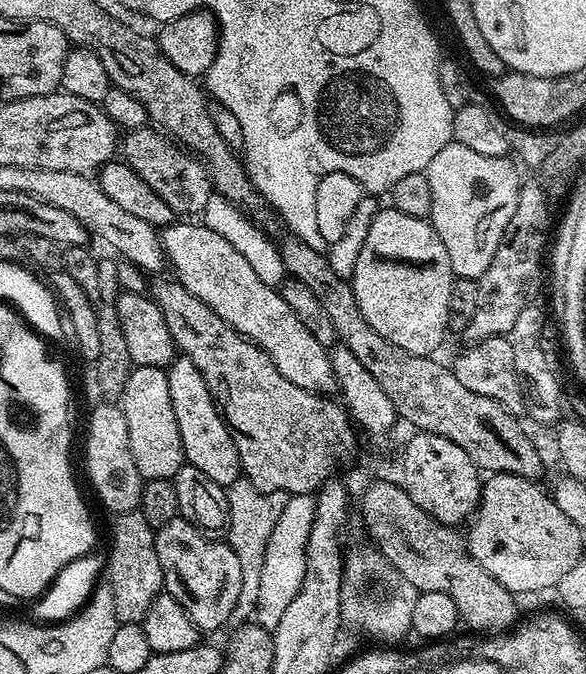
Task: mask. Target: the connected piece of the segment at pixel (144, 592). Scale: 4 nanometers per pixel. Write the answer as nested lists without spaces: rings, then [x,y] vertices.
[[[138,510],[121,512],[113,520],[116,521],[112,524],[112,545],[106,551],[106,582],[114,594],[114,614],[120,624],[140,624],[146,610],[150,610],[150,602],[154,602],[164,586],[156,534]]]

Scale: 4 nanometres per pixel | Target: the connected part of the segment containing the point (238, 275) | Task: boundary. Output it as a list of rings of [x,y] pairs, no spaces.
[[[173,222],[160,232],[160,241],[164,243],[167,263],[176,271],[173,272],[175,279],[186,286],[194,298],[206,302],[222,322],[266,350],[274,366],[278,366],[278,372],[289,382],[302,386],[302,390],[321,394],[337,391],[329,349],[322,347],[314,334],[302,326],[298,314],[286,306],[283,291],[262,282],[262,278],[254,274],[250,262],[246,262],[222,234],[214,234],[203,222]]]

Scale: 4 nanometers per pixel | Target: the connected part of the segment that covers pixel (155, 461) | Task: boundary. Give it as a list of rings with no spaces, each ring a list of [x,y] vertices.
[[[158,366],[133,367],[125,388],[119,394],[118,403],[126,418],[126,430],[130,430],[130,454],[134,454],[134,466],[138,466],[138,474],[145,480],[175,478],[186,461],[178,418],[174,418],[174,406],[170,402],[167,371]]]

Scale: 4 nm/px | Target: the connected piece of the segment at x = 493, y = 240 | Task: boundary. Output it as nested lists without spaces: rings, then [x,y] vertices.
[[[453,142],[447,144],[442,150],[438,150],[438,154],[434,154],[434,162],[430,162],[430,166],[426,169],[428,181],[430,182],[430,194],[432,195],[432,215],[430,217],[430,223],[432,229],[438,234],[438,238],[442,238],[442,246],[446,246],[446,254],[450,258],[453,277],[479,280],[482,274],[486,274],[486,269],[489,268],[490,262],[494,262],[494,250],[498,250],[498,242],[502,242],[502,234],[514,214],[514,206],[518,206],[518,194],[520,193],[520,185],[522,183],[522,177],[516,173],[516,168],[510,161],[511,159],[509,159],[508,156],[477,154],[475,150],[470,150],[470,146],[462,146],[461,144]]]

